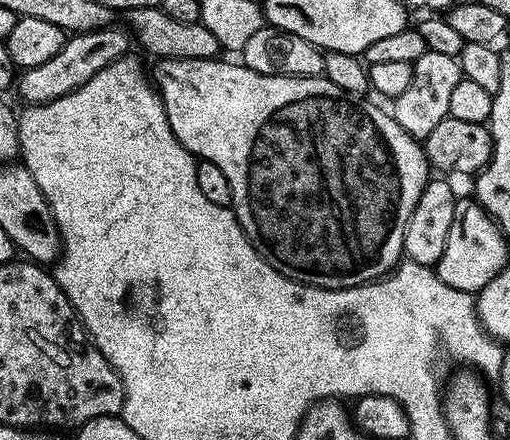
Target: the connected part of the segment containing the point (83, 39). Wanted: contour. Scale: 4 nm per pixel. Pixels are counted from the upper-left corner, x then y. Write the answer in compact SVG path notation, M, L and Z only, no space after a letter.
M117 25L103 27L101 31L93 31L88 35L71 34L63 42L56 57L52 57L44 65L28 67L21 72L16 83L16 91L19 91L30 105L43 105L65 95L71 95L89 79L96 77L100 69L112 65L129 52L126 50L132 47L131 36L121 26L119 27Z

